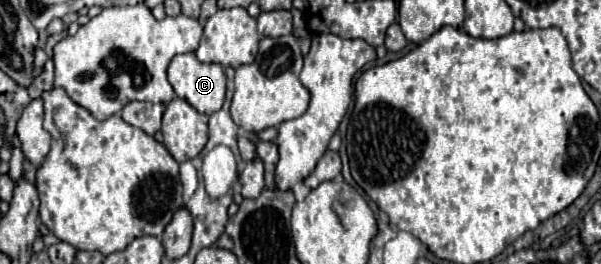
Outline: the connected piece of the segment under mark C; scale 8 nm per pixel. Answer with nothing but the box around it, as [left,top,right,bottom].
[169,53,225,115]

